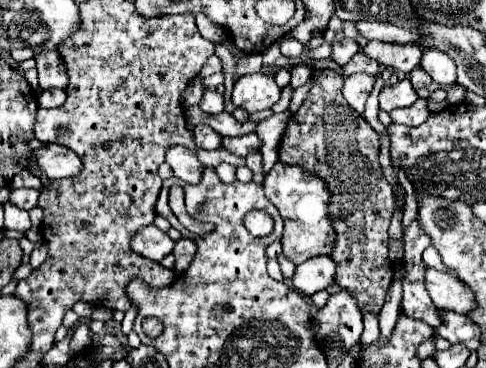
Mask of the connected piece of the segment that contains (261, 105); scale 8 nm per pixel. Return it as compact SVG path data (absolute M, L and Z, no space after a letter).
M262 72L242 76L232 90L232 102L236 108L244 108L250 114L258 110L272 108L280 98L280 88L274 82L274 76Z

